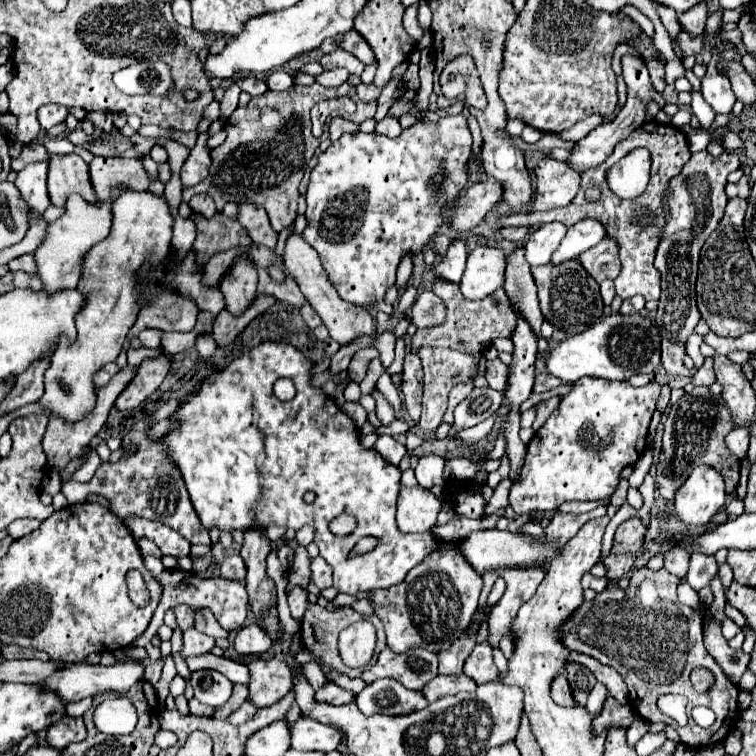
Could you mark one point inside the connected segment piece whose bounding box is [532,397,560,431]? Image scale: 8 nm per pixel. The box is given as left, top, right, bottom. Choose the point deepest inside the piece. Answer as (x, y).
(543, 409)

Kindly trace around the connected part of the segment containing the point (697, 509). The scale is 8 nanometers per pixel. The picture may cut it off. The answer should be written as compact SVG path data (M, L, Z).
M700 465L678 489L674 505L680 521L692 519L684 523L706 525L724 507L724 501L726 487L722 475L710 465Z

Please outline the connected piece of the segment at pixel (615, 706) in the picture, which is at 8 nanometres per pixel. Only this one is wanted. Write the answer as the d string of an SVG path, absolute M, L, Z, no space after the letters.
M608 695L606 711L602 713L600 719L594 721L594 725L600 731L604 725L610 725L610 727L628 727L632 721L634 721L634 709L630 705L620 705L612 695Z

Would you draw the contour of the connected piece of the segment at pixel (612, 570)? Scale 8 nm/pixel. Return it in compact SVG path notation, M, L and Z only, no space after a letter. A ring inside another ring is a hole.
M638 517L624 521L616 529L610 555L604 559L604 565L608 567L608 579L620 579L632 569L634 559L638 557L644 543L644 531L646 529Z

